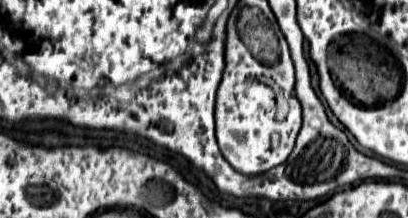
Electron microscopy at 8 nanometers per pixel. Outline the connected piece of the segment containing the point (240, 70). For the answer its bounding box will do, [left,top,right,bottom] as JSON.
[215,20,301,174]

